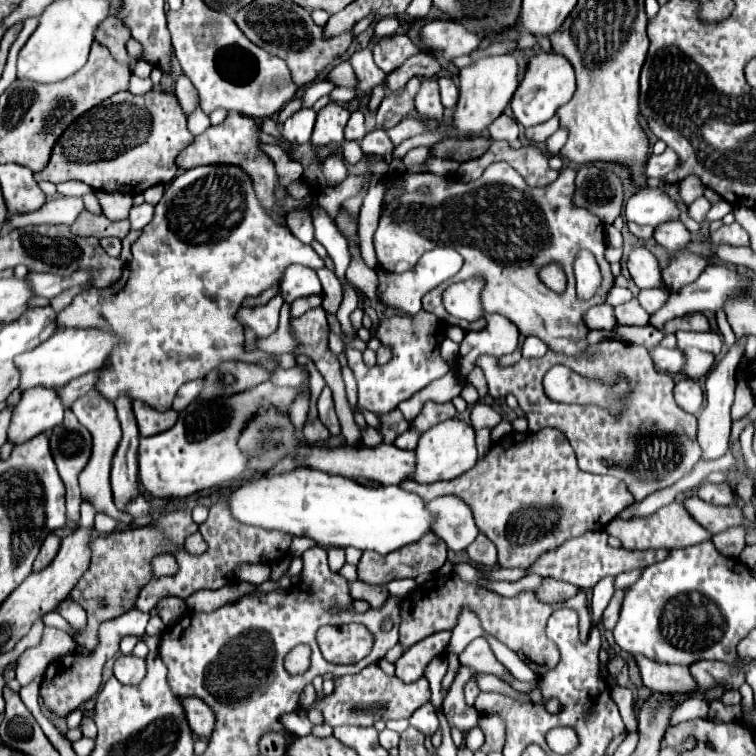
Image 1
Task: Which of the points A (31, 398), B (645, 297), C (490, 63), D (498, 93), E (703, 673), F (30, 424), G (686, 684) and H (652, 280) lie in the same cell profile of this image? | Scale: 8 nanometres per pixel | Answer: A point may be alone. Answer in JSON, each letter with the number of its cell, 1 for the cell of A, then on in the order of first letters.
{"A":1,"B":2,"C":3,"D":3,"E":4,"F":1,"G":5,"H":6}

